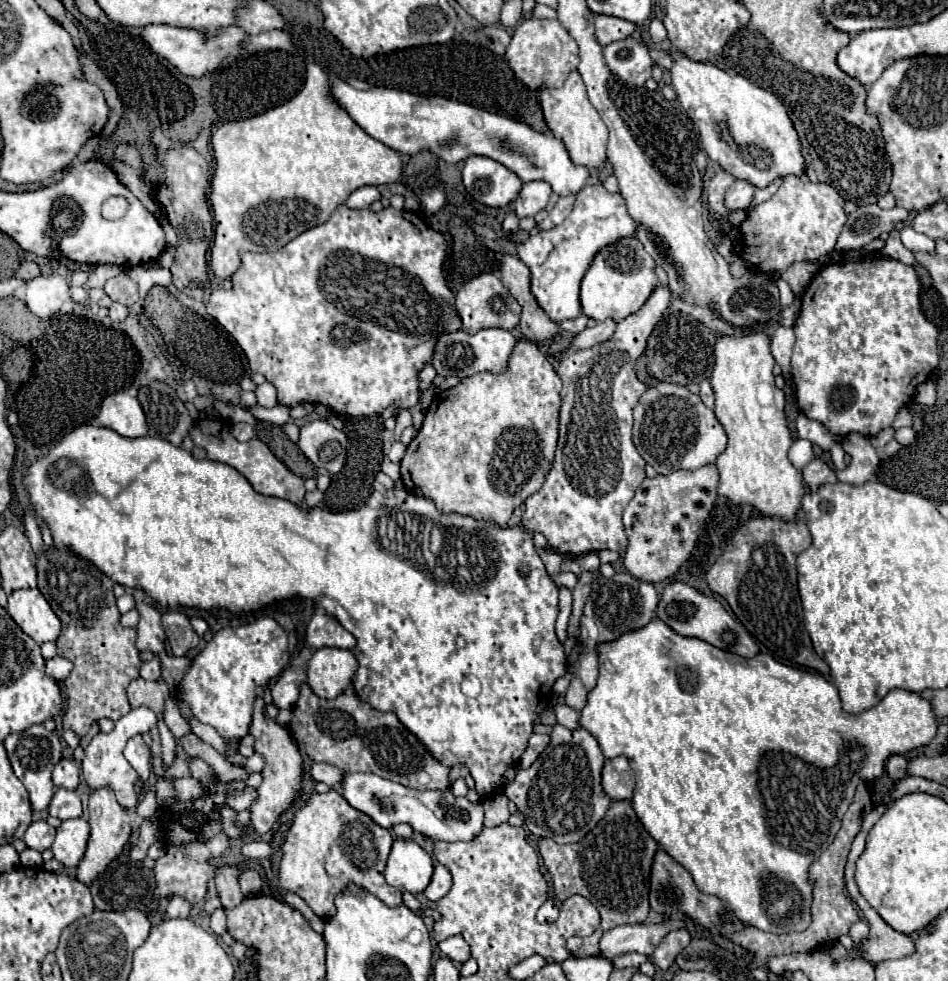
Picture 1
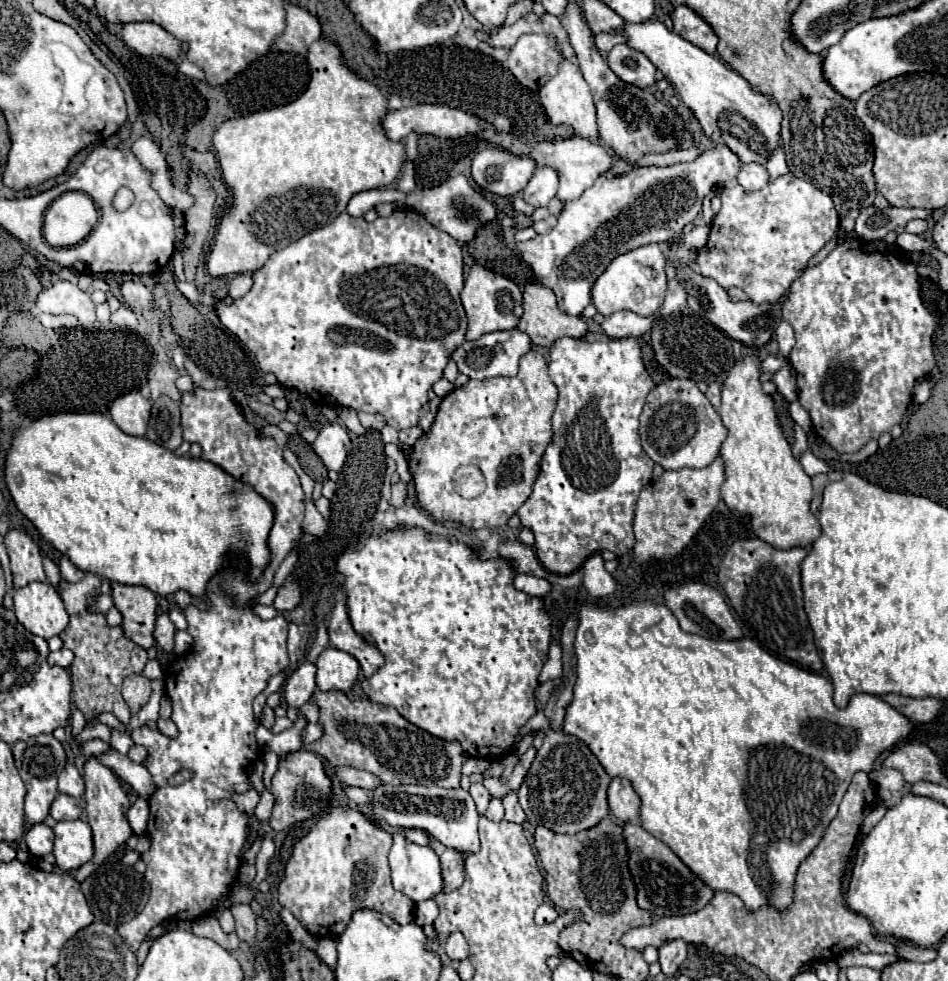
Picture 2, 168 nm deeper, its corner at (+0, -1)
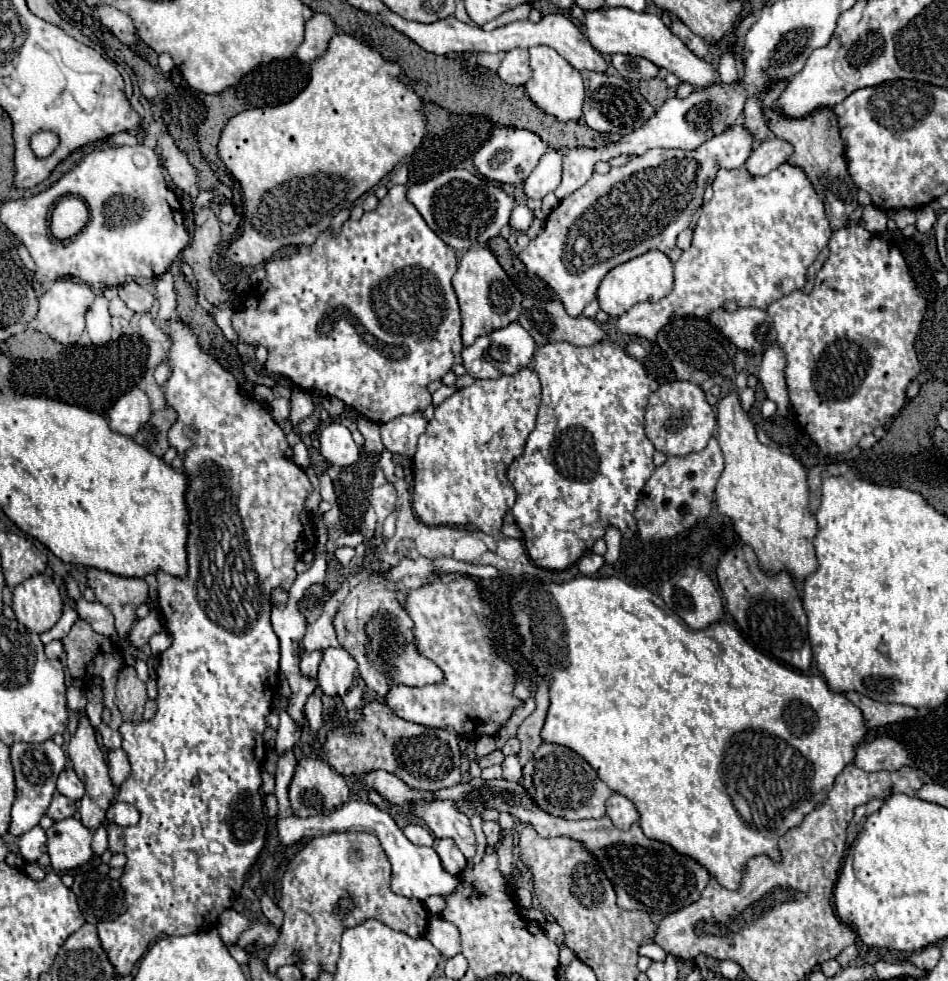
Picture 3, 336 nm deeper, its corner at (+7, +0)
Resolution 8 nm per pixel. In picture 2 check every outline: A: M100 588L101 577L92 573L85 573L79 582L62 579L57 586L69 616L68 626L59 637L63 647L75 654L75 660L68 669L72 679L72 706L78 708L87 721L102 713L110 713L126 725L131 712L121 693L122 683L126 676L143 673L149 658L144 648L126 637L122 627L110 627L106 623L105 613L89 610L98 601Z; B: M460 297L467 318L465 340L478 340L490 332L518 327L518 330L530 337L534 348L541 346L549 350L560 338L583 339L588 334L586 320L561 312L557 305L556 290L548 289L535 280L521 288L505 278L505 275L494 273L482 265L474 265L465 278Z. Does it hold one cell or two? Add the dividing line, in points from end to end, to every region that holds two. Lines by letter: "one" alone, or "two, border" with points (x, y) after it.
A: one
B: two, border (522, 288), (522, 313), (518, 320), (518, 326)

